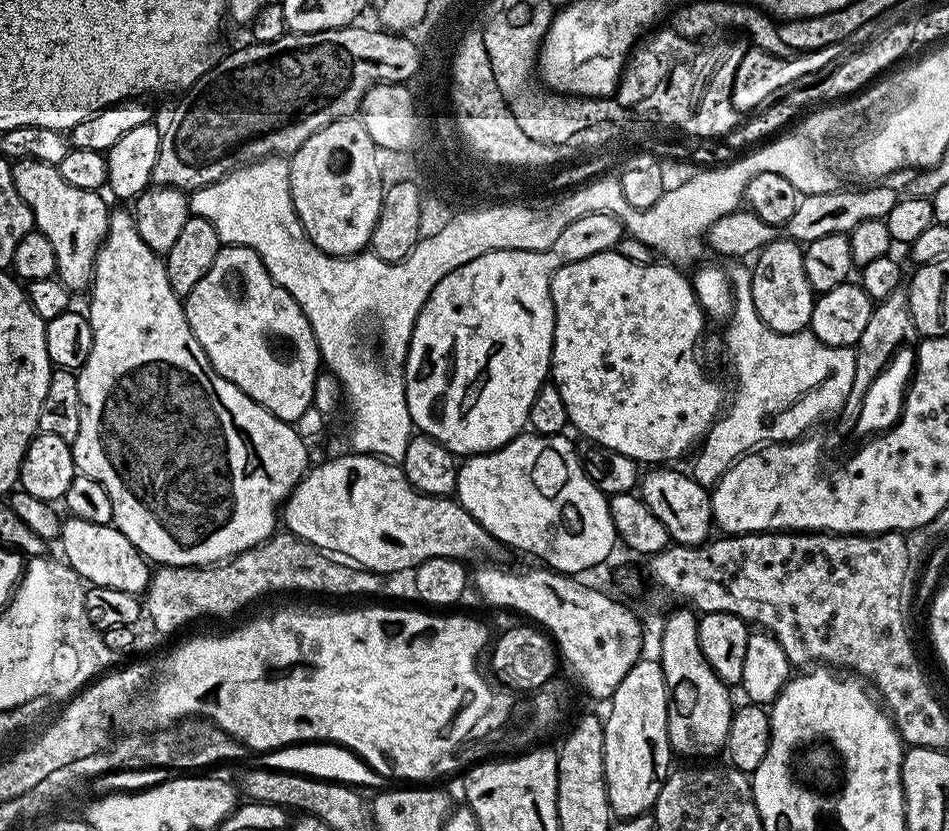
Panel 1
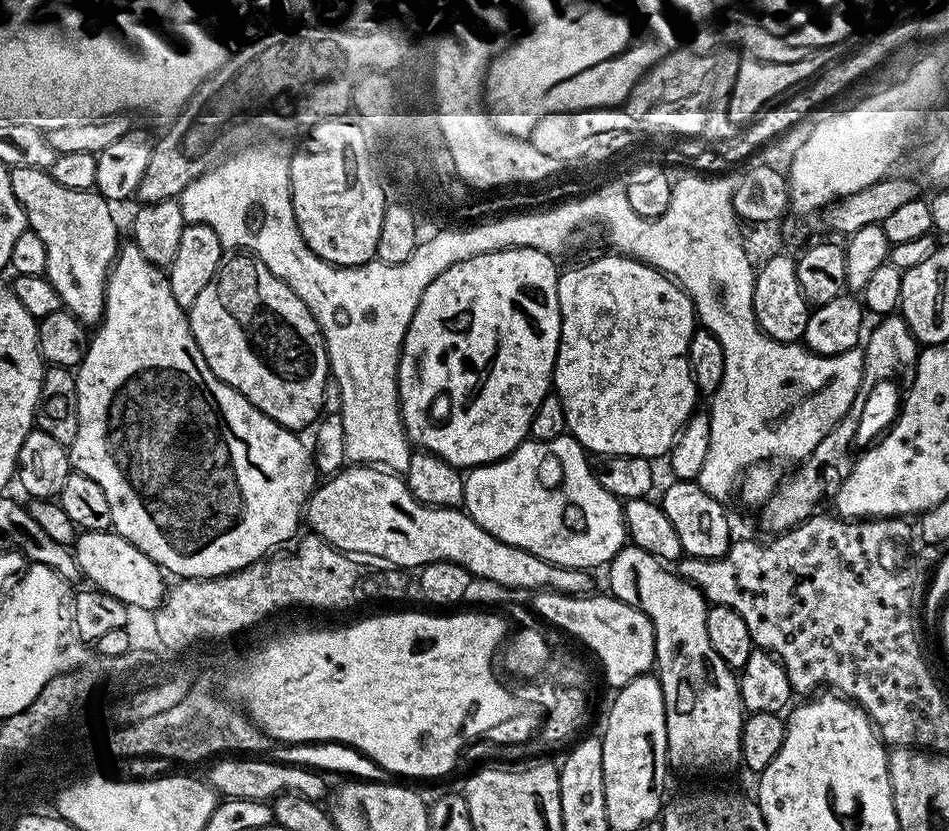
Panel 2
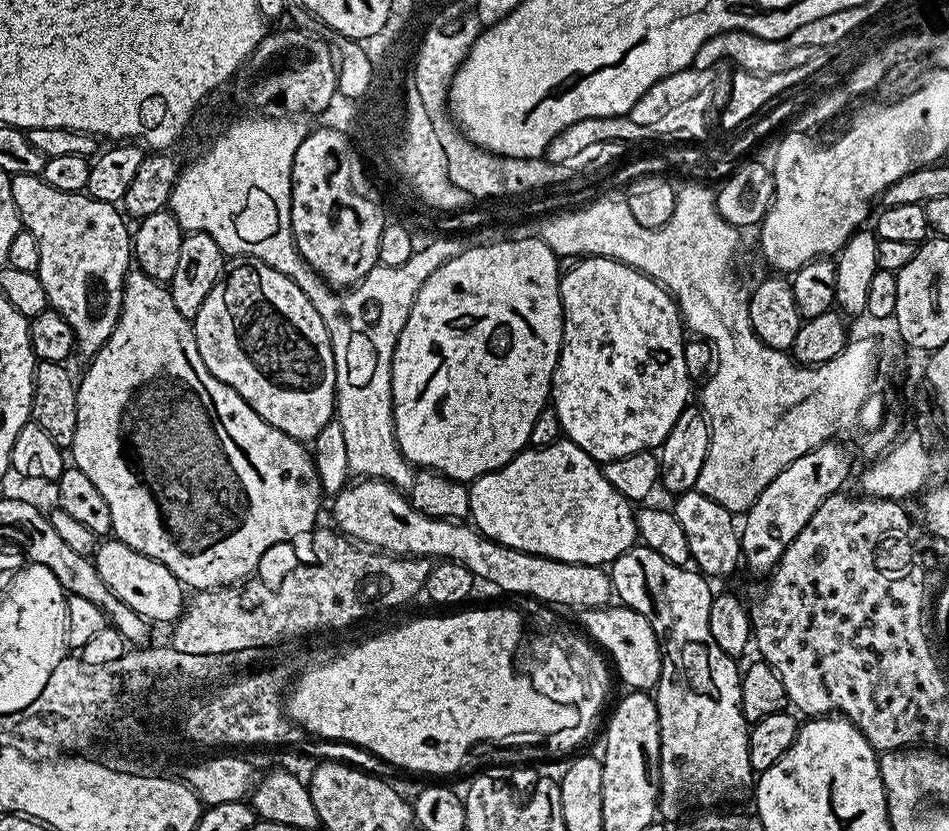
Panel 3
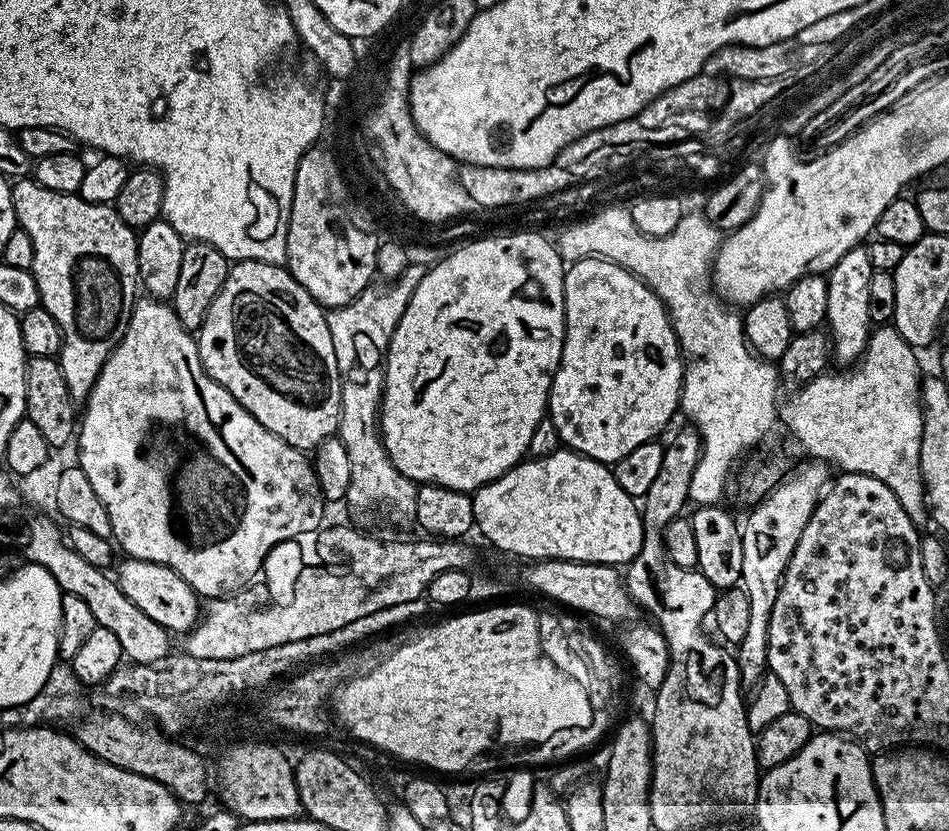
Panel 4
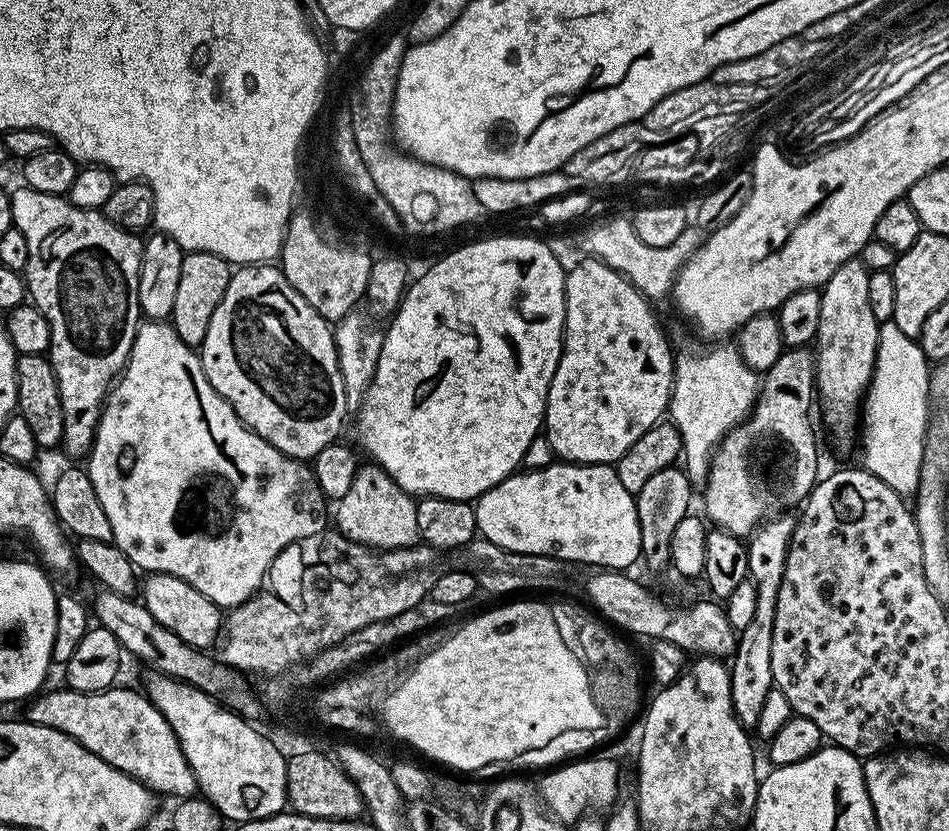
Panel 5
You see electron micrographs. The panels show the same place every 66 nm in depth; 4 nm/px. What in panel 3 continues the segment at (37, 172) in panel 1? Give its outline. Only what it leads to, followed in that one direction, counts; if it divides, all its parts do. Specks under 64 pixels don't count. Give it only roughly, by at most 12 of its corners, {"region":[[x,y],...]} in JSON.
{"region":[[13,176],[48,303],[91,358],[134,260],[115,204]]}

